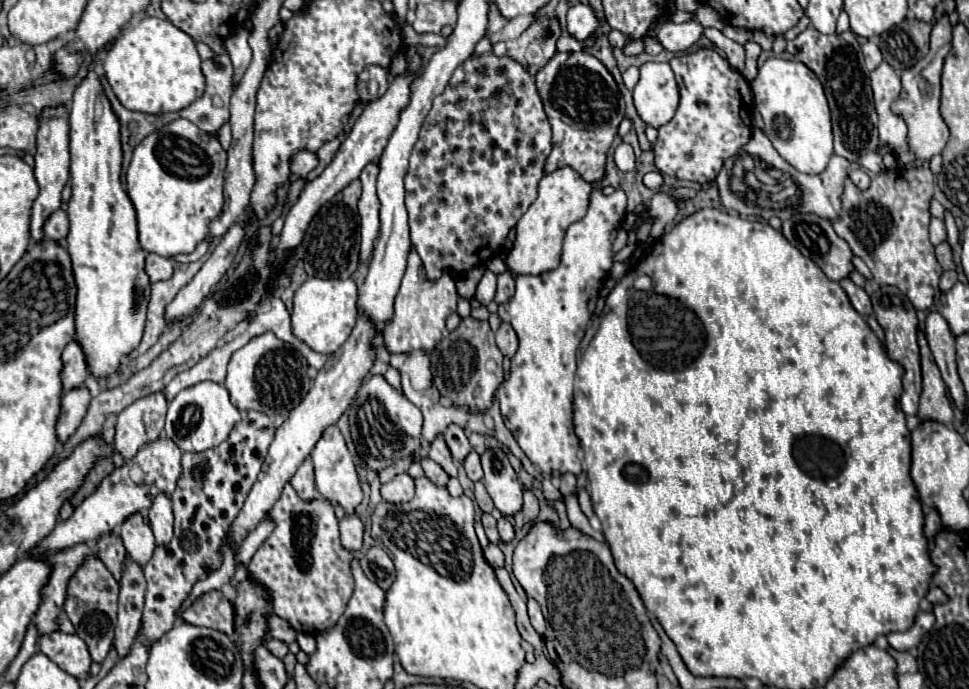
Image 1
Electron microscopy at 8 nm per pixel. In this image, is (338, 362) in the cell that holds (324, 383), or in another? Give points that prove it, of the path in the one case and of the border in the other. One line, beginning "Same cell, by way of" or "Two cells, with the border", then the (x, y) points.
Same cell, by way of (336, 374)

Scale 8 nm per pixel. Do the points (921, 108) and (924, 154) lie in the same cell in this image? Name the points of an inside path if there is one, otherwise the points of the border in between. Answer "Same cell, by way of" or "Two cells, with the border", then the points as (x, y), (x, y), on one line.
Same cell, by way of (923, 131)

